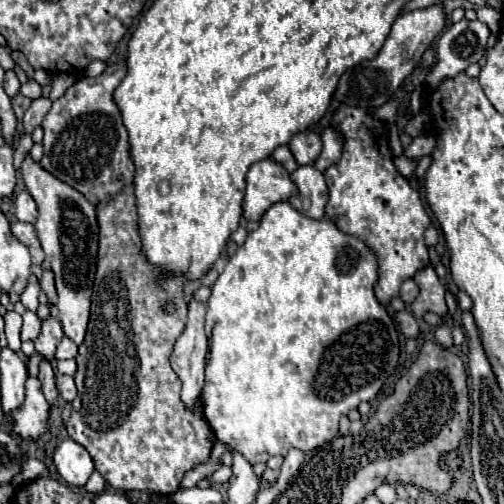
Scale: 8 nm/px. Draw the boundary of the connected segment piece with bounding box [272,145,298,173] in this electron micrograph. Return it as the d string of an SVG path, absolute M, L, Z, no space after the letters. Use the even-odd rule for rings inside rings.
M288 145L278 147L278 149L272 153L272 159L278 161L280 165L284 165L288 173L294 173L294 171L298 169L298 163L296 163L296 159L294 159L294 155L292 155L292 151L290 151Z

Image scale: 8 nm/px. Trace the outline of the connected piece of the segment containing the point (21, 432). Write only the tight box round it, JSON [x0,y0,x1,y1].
[8,377,50,439]

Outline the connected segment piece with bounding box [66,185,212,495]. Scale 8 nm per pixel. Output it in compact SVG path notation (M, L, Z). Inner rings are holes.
M128 185L110 203L98 205L100 247L98 269L92 295L92 315L80 353L76 355L78 371L74 381L78 397L72 401L72 417L66 425L68 435L80 443L92 457L96 471L114 489L148 489L162 495L178 491L186 471L210 459L212 441L210 425L184 407L180 401L180 379L170 367L170 355L176 339L186 327L186 303L182 297L184 279L158 279L158 269L142 255L142 241L136 227L134 187ZM172 303L174 311L168 313L166 305Z

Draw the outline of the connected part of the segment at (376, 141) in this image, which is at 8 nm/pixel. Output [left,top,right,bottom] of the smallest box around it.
[324,105,430,305]

